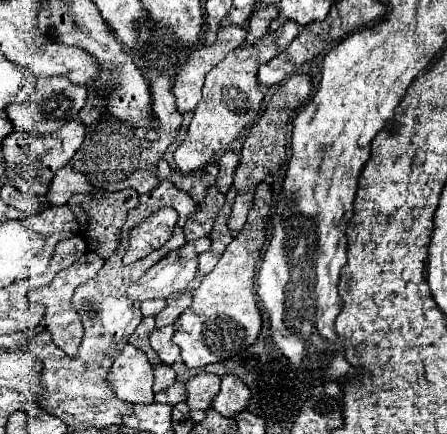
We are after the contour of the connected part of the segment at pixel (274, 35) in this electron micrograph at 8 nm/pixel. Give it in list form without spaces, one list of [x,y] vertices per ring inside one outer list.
[[[285,21],[281,29],[265,33],[255,45],[243,45],[231,51],[215,69],[207,73],[203,85],[203,99],[193,111],[187,137],[173,153],[175,163],[183,173],[193,173],[201,165],[209,163],[215,153],[223,151],[231,141],[239,137],[239,133],[249,123],[257,119],[263,101],[263,93],[257,81],[257,69],[261,63],[267,63],[271,57],[285,51],[287,45],[297,37],[297,33],[299,33],[299,25],[295,21]]]

